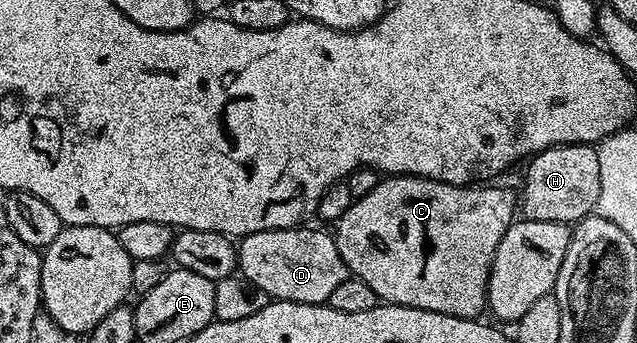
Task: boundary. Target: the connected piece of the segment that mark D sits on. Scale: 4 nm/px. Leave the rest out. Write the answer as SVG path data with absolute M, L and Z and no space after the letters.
M310 225L296 226L294 230L262 230L242 235L238 243L238 273L248 278L257 288L265 288L272 300L281 302L304 302L310 306L330 303L337 284L349 277L345 260L341 260L341 252L337 252L334 233L323 230L310 230Z

